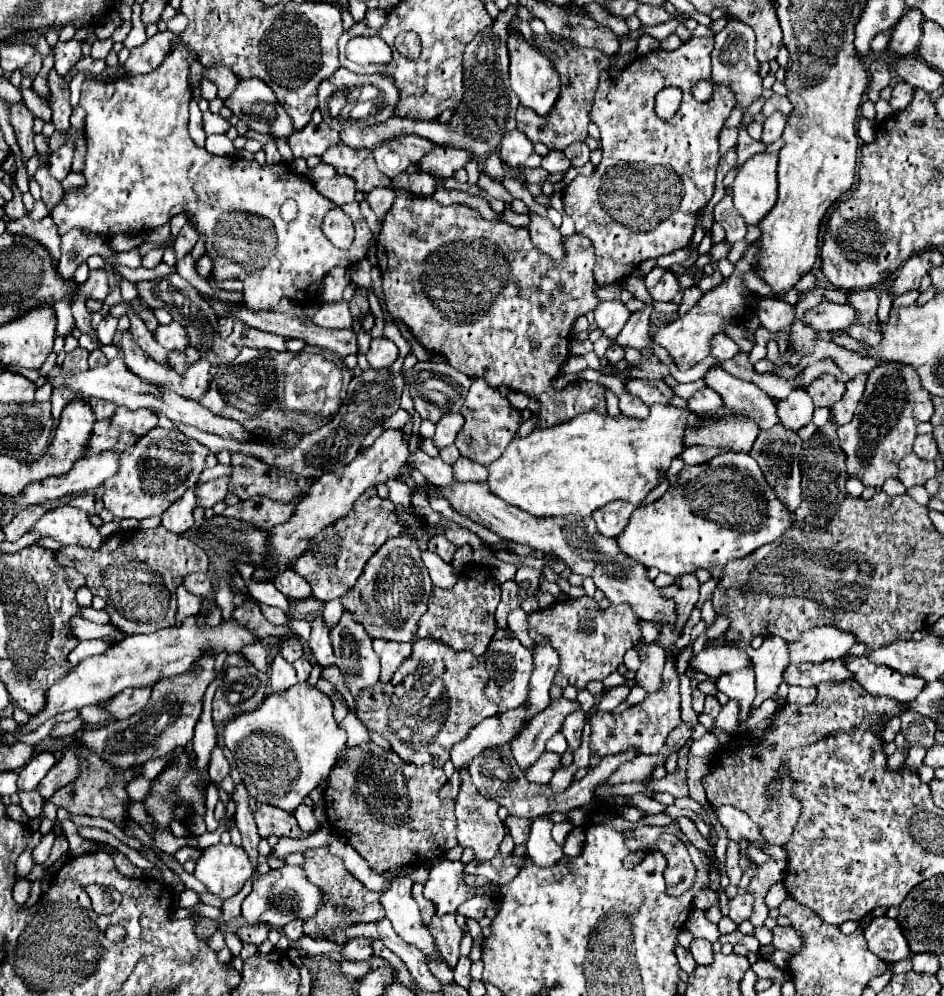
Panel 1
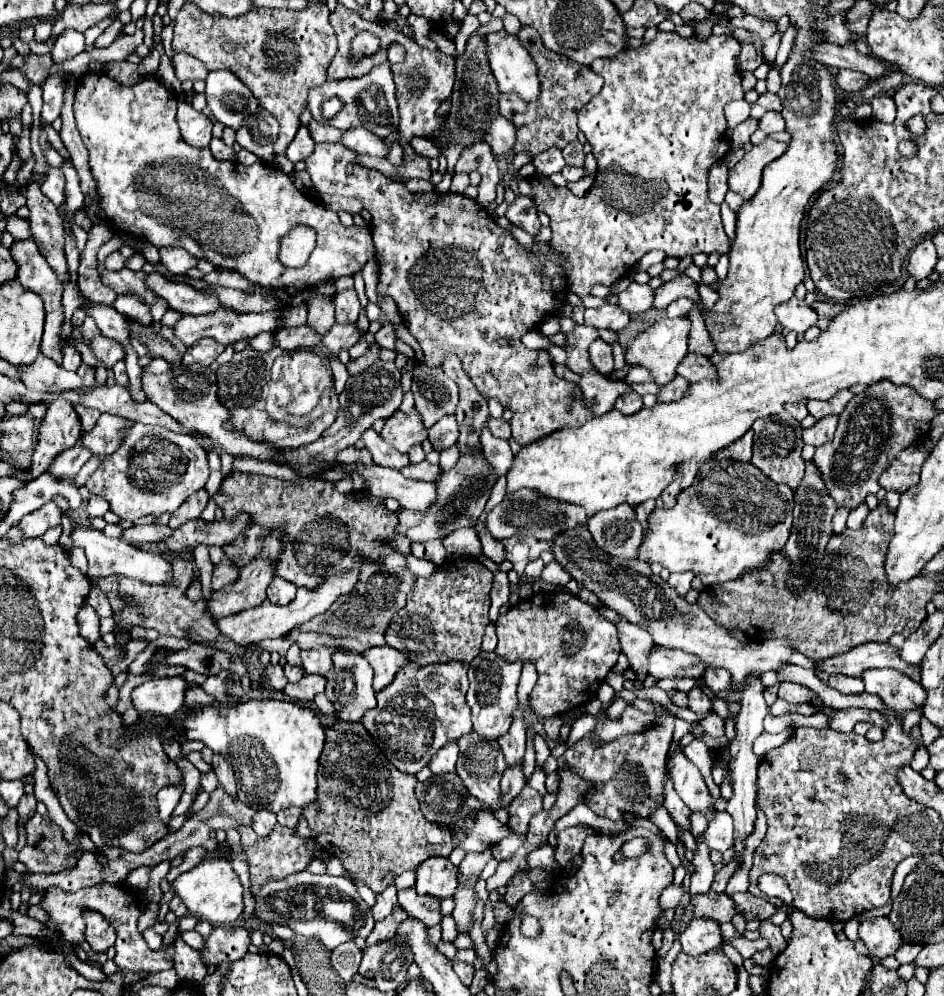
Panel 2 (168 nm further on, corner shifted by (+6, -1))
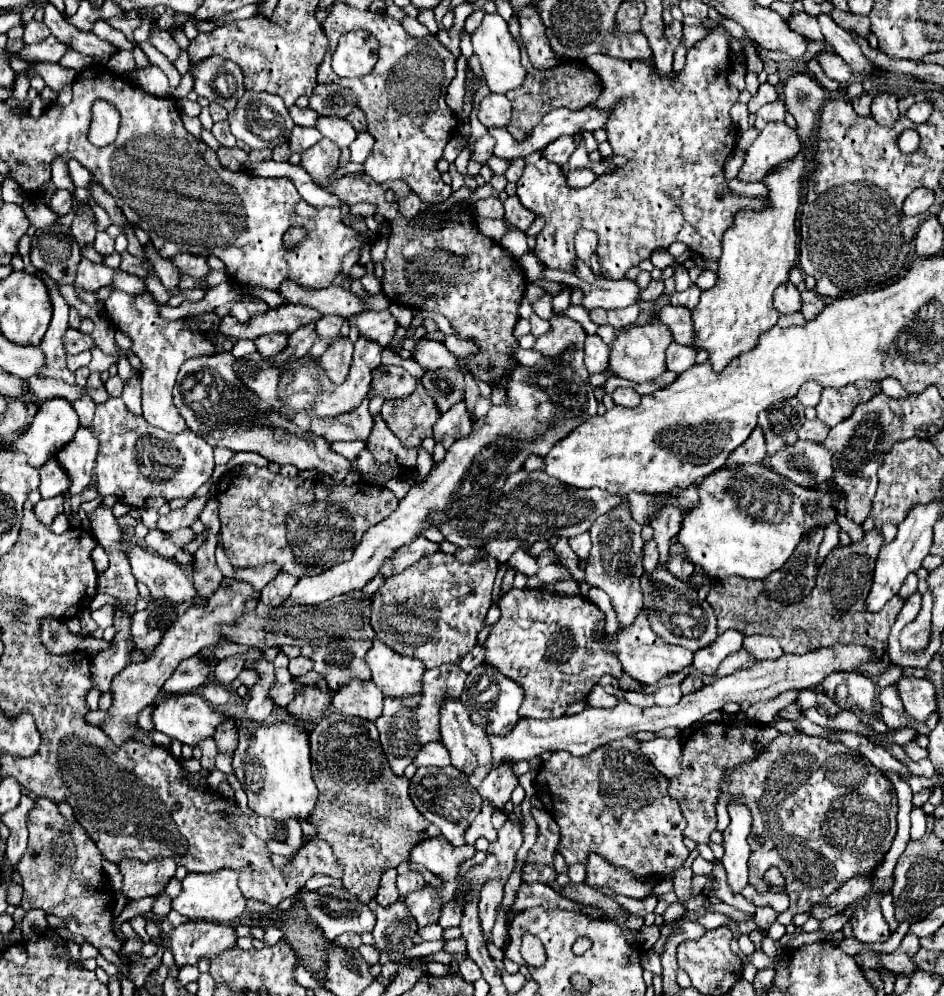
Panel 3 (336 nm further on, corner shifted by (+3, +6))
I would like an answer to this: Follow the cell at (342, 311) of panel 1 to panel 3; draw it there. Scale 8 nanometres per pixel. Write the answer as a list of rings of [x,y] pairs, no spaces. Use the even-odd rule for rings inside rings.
[[[272,334],[272,336],[260,336],[254,340],[256,350],[266,358],[274,356],[274,352],[280,352],[280,348],[284,348],[284,344],[288,342],[288,334]]]

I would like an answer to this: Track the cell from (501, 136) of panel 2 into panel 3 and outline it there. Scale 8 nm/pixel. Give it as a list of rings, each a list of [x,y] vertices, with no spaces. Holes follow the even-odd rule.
[[[488,94],[480,102],[478,120],[486,126],[500,126],[504,128],[510,122],[510,100],[504,94]]]

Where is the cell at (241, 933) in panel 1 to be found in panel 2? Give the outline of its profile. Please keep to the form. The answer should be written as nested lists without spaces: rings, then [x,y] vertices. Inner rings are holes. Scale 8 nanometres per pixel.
[[[221,925],[215,927],[209,939],[205,939],[205,947],[201,949],[203,963],[219,965],[221,961],[235,961],[247,953],[251,945],[249,931],[239,925]]]

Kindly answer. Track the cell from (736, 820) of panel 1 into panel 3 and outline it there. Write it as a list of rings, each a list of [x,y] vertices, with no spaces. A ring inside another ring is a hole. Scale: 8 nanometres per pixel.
[[[654,738],[648,742],[640,742],[640,752],[654,764],[654,768],[666,776],[672,778],[680,774],[680,752],[682,742],[678,738]]]

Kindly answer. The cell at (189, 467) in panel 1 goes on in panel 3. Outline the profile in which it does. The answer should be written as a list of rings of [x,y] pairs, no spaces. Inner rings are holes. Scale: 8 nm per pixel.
[[[110,398],[106,404],[100,404],[96,408],[92,426],[92,434],[100,442],[98,458],[96,458],[96,478],[98,478],[98,494],[100,496],[116,496],[120,502],[134,506],[134,508],[160,508],[162,504],[174,500],[174,498],[192,498],[194,492],[210,480],[214,470],[214,456],[212,446],[206,444],[204,438],[196,436],[194,432],[182,432],[182,434],[168,434],[160,428],[152,428],[142,416],[134,416],[128,412],[122,398]]]

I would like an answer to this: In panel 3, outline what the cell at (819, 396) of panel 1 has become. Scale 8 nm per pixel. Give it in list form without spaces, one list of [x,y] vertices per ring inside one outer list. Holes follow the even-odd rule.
[[[856,382],[844,388],[824,388],[822,400],[816,406],[818,418],[828,426],[834,428],[838,422],[852,416],[856,404],[866,402],[868,398],[876,396],[880,390],[878,382]]]

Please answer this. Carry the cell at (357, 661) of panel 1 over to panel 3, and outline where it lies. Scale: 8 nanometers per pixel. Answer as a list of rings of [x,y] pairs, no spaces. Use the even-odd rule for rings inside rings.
[[[350,680],[350,684],[340,688],[332,698],[332,706],[342,714],[358,716],[370,722],[376,722],[376,718],[382,716],[382,702],[384,694],[380,692],[380,688],[376,688],[376,684],[372,684],[372,680]]]

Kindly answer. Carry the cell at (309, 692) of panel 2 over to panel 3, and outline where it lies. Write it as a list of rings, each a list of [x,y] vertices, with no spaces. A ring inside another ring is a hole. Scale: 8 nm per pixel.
[[[288,682],[288,684],[274,684],[270,690],[268,690],[268,696],[272,698],[272,702],[276,706],[288,706],[288,702],[294,698],[294,692],[296,690],[302,690],[306,688],[304,684],[296,684],[296,682]]]

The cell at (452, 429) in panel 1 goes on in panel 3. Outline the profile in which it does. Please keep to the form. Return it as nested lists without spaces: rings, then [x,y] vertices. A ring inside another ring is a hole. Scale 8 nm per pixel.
[[[458,402],[448,412],[444,412],[440,416],[440,420],[436,422],[434,440],[440,442],[444,434],[450,434],[458,440],[460,436],[468,436],[470,430],[472,430],[472,416],[468,412],[468,406],[466,406],[466,402]]]

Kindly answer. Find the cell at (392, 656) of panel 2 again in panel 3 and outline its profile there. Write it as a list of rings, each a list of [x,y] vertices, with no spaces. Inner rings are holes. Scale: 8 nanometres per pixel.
[[[374,640],[374,646],[368,650],[366,664],[372,670],[372,682],[386,698],[406,698],[422,692],[424,664],[392,652],[392,648],[380,644],[380,640]]]

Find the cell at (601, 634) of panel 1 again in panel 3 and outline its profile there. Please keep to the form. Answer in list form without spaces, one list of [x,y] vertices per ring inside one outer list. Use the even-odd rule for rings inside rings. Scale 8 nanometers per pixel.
[[[510,590],[506,594],[502,594],[500,598],[500,620],[490,628],[490,634],[486,638],[486,642],[482,644],[486,654],[484,654],[484,664],[488,666],[494,666],[500,674],[504,674],[506,678],[514,680],[516,684],[520,684],[524,688],[524,702],[522,702],[522,708],[520,708],[520,718],[560,718],[566,714],[566,708],[576,702],[576,700],[584,700],[590,690],[598,684],[598,680],[602,676],[612,676],[612,678],[620,678],[622,676],[622,668],[620,668],[620,662],[616,660],[616,656],[608,656],[608,652],[604,652],[604,648],[600,648],[600,644],[594,642],[594,630],[602,630],[604,632],[604,614],[600,612],[600,608],[596,604],[592,604],[590,600],[582,598],[582,596],[560,596],[558,592],[548,592],[548,590]]]

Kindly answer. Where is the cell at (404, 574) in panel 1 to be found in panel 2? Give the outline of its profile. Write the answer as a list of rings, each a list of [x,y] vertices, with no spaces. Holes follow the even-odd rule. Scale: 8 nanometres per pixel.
[[[389,553],[383,557],[383,561],[365,561],[361,565],[361,571],[359,571],[359,581],[357,585],[353,587],[351,593],[347,595],[341,595],[337,599],[337,603],[333,603],[325,613],[313,617],[309,623],[293,629],[289,633],[289,639],[275,639],[275,641],[261,641],[259,647],[273,653],[277,651],[279,655],[285,655],[287,649],[291,647],[291,643],[299,643],[301,649],[305,647],[319,647],[319,645],[331,645],[331,647],[347,647],[351,651],[357,651],[357,653],[363,653],[367,651],[369,647],[377,647],[377,645],[385,645],[385,633],[387,633],[387,627],[391,625],[393,617],[397,615],[397,611],[401,607],[405,607],[407,603],[407,593],[413,589],[413,583],[415,583],[415,575],[413,571],[409,571],[407,567],[407,559],[405,555],[397,555],[397,553]]]

